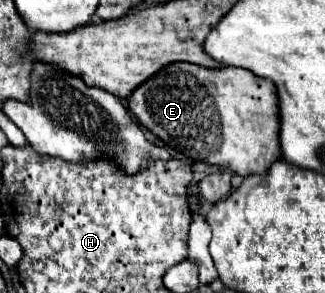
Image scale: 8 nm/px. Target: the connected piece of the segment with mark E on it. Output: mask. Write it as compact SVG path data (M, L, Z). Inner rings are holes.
M171 63L141 83L129 97L127 105L131 115L149 133L161 139L165 145L177 149L191 161L203 161L229 169L239 175L265 173L279 153L279 129L277 129L277 95L275 85L239 67L199 67L193 63Z

